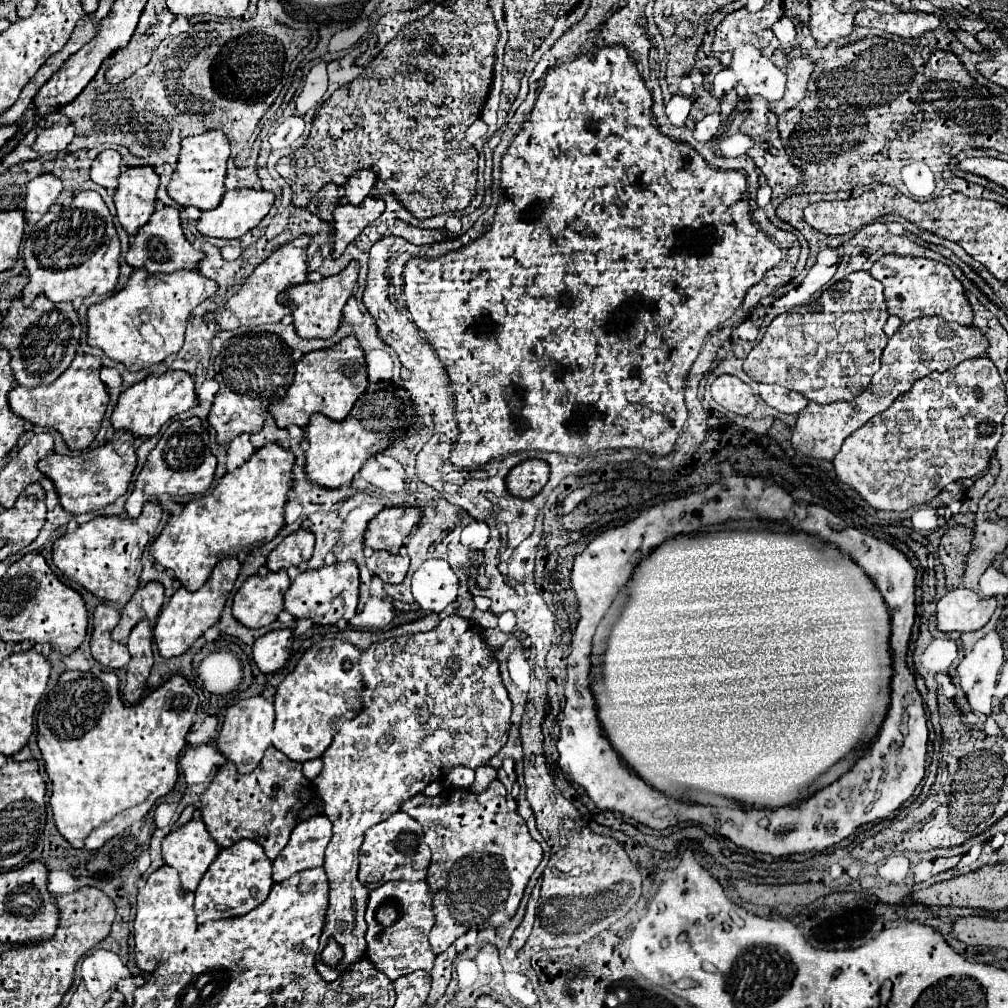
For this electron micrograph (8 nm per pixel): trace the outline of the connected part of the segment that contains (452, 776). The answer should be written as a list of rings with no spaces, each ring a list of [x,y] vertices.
[[[458,766],[456,770],[450,770],[448,780],[450,780],[452,786],[458,786],[458,788],[470,788],[470,784],[474,782],[474,770]]]

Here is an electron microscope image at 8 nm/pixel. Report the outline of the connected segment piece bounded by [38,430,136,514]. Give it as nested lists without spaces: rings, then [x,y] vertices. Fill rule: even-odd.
[[[122,430],[120,434],[114,436],[114,440],[82,452],[80,456],[60,456],[52,454],[46,456],[44,460],[38,462],[38,470],[52,478],[56,484],[56,492],[60,496],[60,504],[64,510],[72,514],[80,512],[90,512],[104,508],[112,504],[118,496],[122,496],[128,490],[128,484],[132,480],[132,472],[136,468],[136,446],[134,446],[136,436],[128,430]]]

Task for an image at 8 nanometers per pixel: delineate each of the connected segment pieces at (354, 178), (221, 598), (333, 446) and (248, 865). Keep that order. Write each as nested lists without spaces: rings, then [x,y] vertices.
[[[358,170],[348,178],[344,184],[344,192],[350,204],[360,204],[366,196],[370,196],[374,184],[376,184],[376,174],[372,170]]]
[[[226,556],[226,558],[222,558],[216,564],[216,568],[212,570],[212,574],[208,578],[208,582],[200,590],[190,592],[190,590],[186,590],[182,586],[182,588],[178,588],[174,592],[174,596],[168,602],[168,606],[160,612],[158,624],[154,628],[154,638],[156,638],[158,652],[160,652],[162,658],[172,658],[172,656],[184,654],[210,626],[214,626],[220,620],[220,614],[224,610],[224,604],[226,604],[228,594],[234,588],[234,582],[236,582],[238,572],[240,572],[238,558]]]
[[[370,382],[344,420],[336,422],[322,414],[312,414],[306,426],[308,478],[324,488],[340,488],[360,472],[360,466],[364,466],[368,458],[384,452],[396,440],[406,438],[418,416],[414,402],[404,394],[406,390],[398,388],[394,382]]]
[[[238,840],[230,848],[220,850],[218,858],[210,864],[204,878],[196,888],[196,914],[198,924],[218,918],[242,916],[256,908],[264,898],[268,898],[272,888],[272,860],[264,854],[262,846],[254,840]]]

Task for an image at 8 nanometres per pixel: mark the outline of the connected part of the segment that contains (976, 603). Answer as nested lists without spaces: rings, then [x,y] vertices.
[[[968,588],[950,590],[936,604],[936,622],[942,632],[980,630],[996,610],[994,598],[982,598]]]

